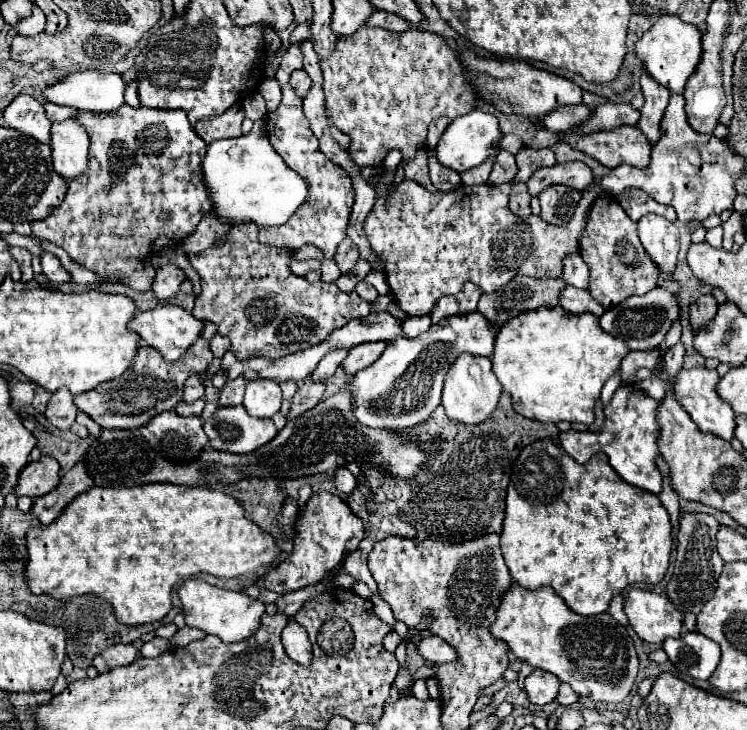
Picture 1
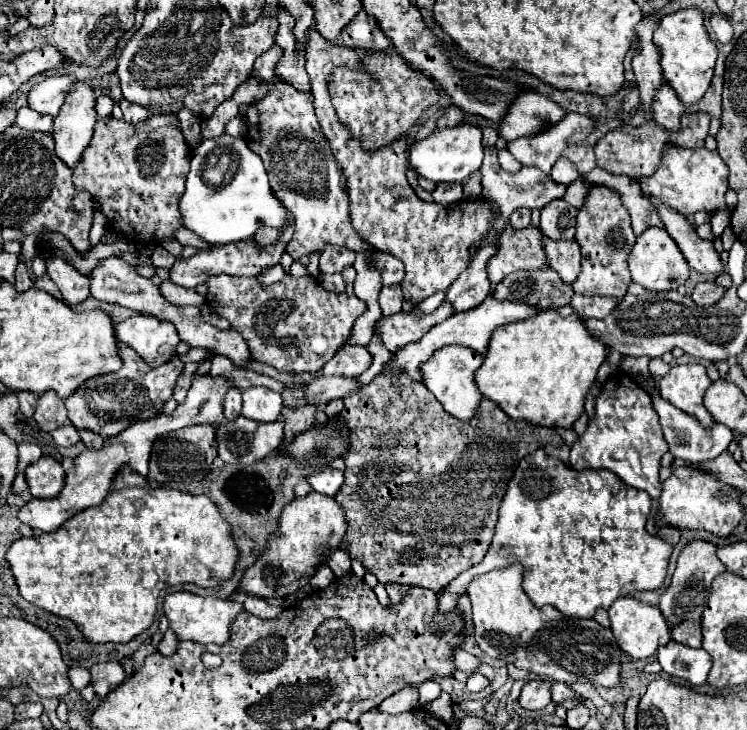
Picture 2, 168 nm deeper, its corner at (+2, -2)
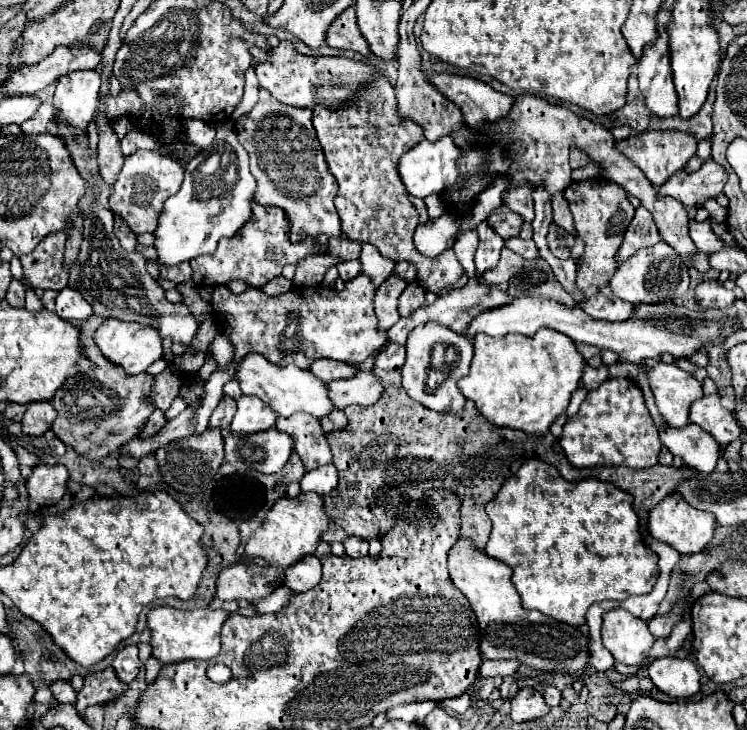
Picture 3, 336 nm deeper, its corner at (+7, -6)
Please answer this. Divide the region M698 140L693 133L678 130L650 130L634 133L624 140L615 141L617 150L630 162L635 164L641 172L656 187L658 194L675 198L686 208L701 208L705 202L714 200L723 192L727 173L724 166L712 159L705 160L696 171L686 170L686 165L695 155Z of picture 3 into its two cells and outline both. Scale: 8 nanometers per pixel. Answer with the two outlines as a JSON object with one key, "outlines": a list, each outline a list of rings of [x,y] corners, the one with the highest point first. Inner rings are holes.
{"outlines":[[[[650,130],[634,133],[624,140],[615,141],[617,150],[645,174],[654,187],[662,186],[672,174],[686,167],[697,150],[698,140],[693,133],[678,130]]],[[[707,159],[696,171],[690,172],[684,167],[681,171],[675,172],[656,189],[658,194],[681,202],[685,209],[697,209],[723,192],[726,179],[725,167],[712,159]]]]}

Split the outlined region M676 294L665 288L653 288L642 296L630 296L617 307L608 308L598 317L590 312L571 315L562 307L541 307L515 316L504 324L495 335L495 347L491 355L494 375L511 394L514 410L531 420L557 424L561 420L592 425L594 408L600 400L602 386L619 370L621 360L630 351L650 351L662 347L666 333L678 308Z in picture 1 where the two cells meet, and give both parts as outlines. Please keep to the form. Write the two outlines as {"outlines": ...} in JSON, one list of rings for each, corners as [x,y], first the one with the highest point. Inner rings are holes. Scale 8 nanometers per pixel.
{"outlines":[[[[656,287],[647,294],[630,296],[617,307],[608,308],[602,313],[599,323],[604,332],[624,340],[631,351],[650,351],[663,346],[666,333],[674,320],[678,301],[676,294]]],[[[541,307],[515,316],[504,324],[495,335],[495,347],[491,355],[494,375],[511,394],[514,410],[531,420],[557,424],[561,420],[592,425],[594,408],[600,400],[602,386],[619,370],[621,360],[630,352],[624,340],[604,332],[600,317],[590,313],[571,315],[562,307]]]]}

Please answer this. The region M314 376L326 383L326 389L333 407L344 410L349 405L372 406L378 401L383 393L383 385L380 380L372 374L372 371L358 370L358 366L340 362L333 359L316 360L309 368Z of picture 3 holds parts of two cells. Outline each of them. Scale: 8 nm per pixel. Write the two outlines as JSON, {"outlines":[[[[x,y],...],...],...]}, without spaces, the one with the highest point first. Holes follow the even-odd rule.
{"outlines":[[[[320,359],[315,361],[309,371],[323,383],[329,383],[331,380],[353,378],[354,374],[358,372],[358,366],[339,360]]],[[[358,370],[353,378],[331,380],[326,389],[333,407],[344,410],[349,405],[372,406],[383,393],[383,385],[372,371]]]]}

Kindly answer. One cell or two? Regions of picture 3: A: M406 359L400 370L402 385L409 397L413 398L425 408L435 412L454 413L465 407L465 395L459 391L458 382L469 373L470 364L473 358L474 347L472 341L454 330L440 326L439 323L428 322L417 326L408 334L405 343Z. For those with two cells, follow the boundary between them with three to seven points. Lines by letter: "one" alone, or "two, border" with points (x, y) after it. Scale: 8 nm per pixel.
A: one

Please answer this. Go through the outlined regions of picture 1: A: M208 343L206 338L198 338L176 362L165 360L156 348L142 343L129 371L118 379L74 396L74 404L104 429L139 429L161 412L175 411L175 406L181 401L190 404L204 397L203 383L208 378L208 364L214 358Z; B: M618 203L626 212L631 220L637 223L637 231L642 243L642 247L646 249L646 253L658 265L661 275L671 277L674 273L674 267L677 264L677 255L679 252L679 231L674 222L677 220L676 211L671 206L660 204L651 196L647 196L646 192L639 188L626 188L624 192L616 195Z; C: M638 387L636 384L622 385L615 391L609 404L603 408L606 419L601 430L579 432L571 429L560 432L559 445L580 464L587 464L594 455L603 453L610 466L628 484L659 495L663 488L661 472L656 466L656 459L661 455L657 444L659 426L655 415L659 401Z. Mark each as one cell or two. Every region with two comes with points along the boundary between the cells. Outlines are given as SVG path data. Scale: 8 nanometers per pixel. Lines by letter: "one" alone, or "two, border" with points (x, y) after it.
A: two, border (202, 383), (192, 375), (184, 383), (181, 400)
B: two, border (637, 223), (649, 212), (662, 215), (673, 223)
C: one

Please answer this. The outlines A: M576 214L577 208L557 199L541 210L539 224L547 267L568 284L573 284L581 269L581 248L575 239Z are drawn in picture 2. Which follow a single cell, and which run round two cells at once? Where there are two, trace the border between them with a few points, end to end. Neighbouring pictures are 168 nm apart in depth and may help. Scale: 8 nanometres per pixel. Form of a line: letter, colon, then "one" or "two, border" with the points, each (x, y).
A: two, border (543, 237), (559, 239), (574, 239)

